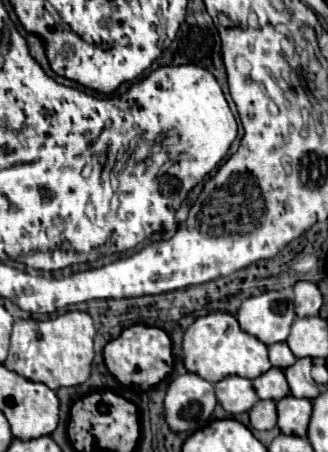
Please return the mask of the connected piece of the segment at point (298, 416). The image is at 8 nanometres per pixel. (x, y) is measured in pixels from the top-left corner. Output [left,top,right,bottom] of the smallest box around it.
[276,396,312,436]

